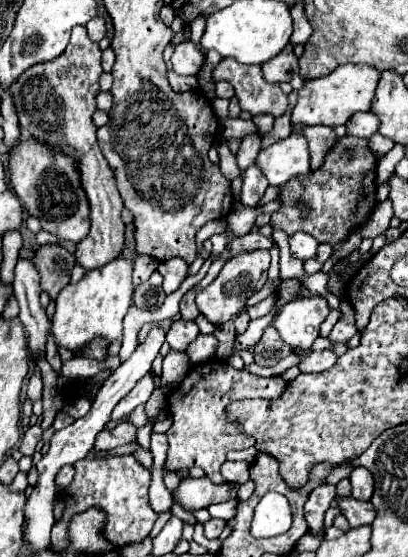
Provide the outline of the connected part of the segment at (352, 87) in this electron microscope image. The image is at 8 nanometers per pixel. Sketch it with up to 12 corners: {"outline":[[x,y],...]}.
{"outline":[[343,65],[305,81],[293,125],[369,111],[379,71]]}

